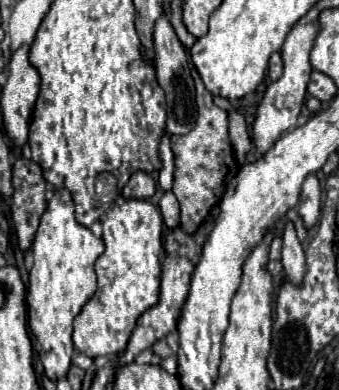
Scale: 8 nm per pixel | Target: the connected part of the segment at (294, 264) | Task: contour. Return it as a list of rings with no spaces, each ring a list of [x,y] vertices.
[[[293,222],[285,224],[283,230],[283,268],[285,268],[285,276],[289,282],[299,284],[303,280],[303,274],[307,272],[305,266],[305,252],[301,248],[301,242],[297,240],[297,232]]]

